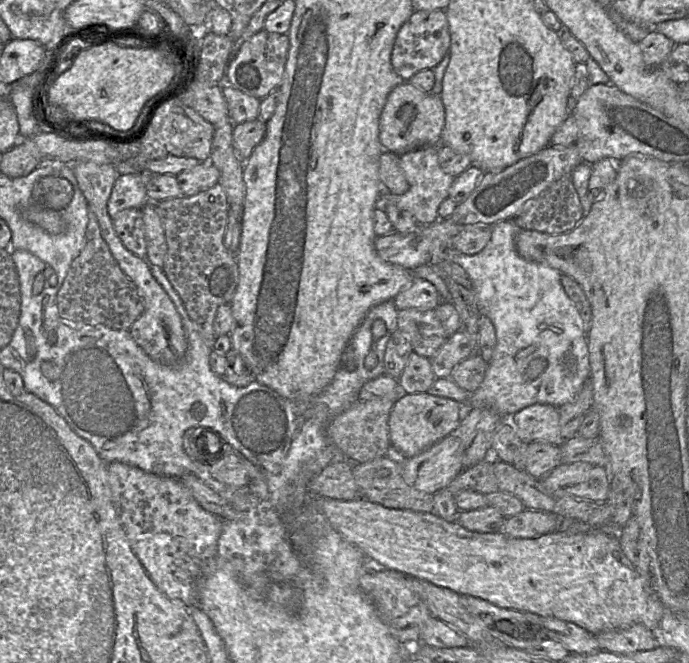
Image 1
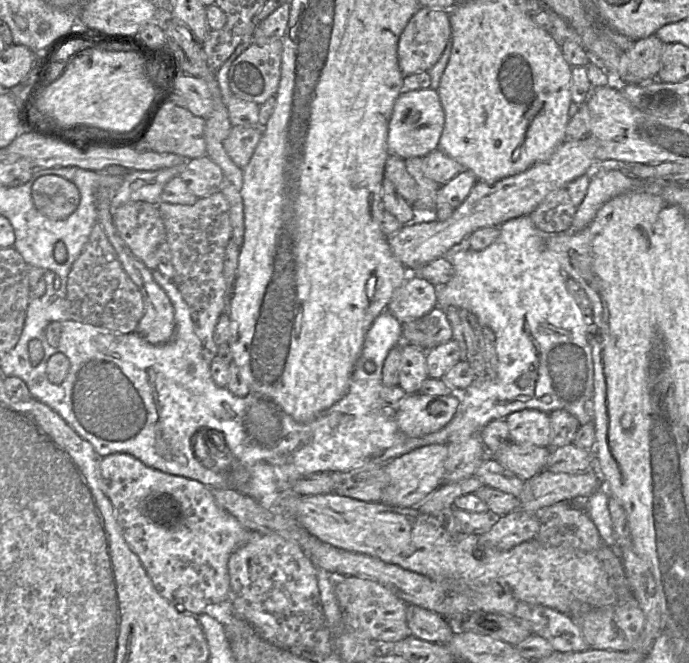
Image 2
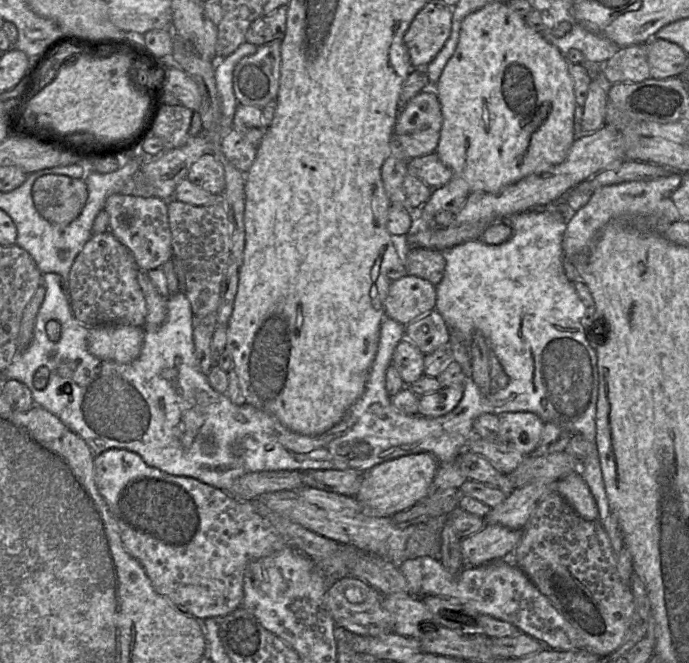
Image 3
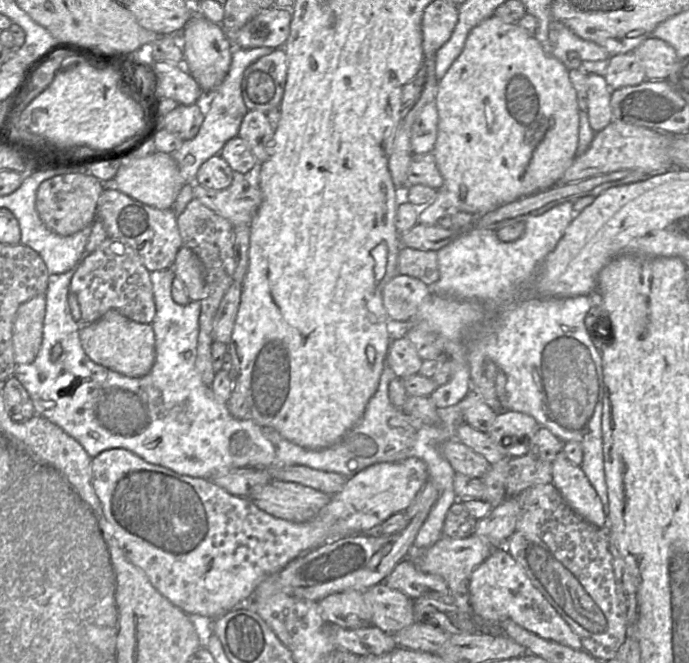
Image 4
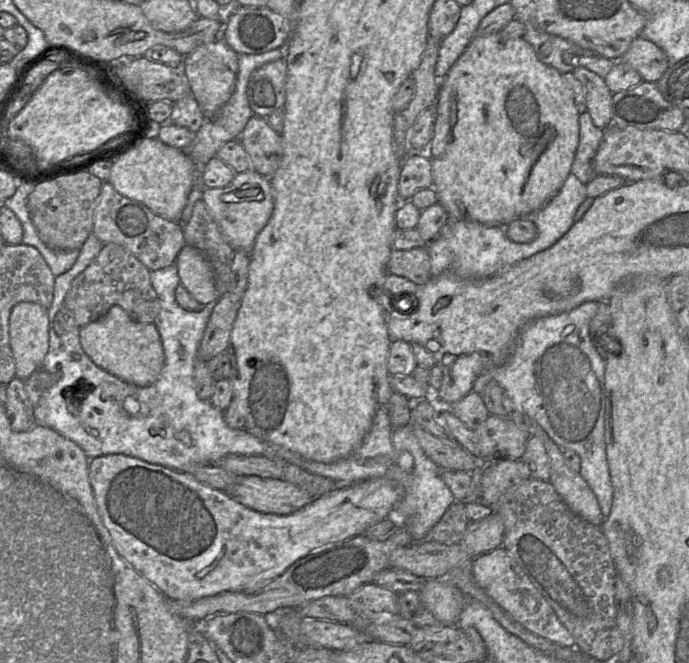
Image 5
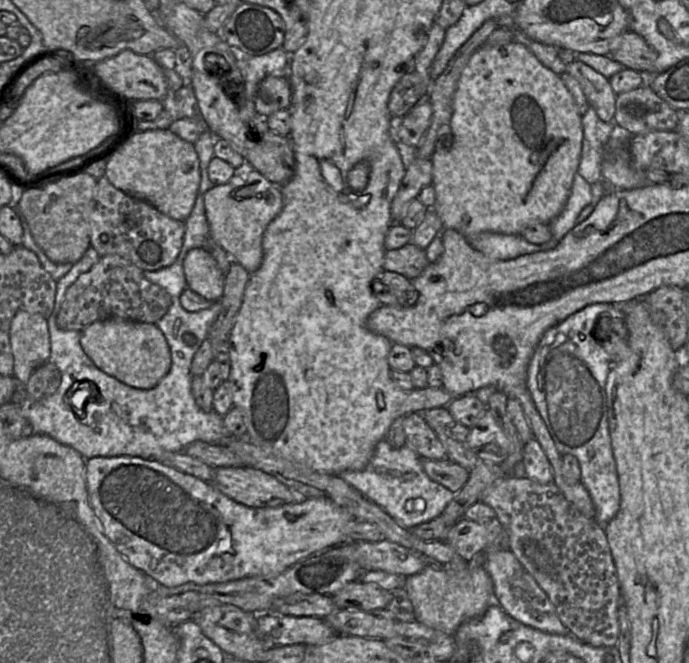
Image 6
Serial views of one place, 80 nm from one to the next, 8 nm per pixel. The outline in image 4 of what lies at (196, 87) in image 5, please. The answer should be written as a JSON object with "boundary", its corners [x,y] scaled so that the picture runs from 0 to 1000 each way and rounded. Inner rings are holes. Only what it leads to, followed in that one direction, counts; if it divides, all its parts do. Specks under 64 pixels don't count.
{"boundary":[[[280,18],[266,45],[258,50],[257,60],[266,77],[266,100],[296,142],[306,140],[329,115],[340,74],[321,39]]]}

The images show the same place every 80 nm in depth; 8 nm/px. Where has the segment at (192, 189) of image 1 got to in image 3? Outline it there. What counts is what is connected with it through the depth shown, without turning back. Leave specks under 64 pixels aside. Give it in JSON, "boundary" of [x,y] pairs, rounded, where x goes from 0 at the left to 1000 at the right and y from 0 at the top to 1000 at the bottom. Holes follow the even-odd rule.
{"boundary":[[[296,232],[279,247],[271,271],[306,293],[321,293],[327,284],[325,253],[308,232]]]}

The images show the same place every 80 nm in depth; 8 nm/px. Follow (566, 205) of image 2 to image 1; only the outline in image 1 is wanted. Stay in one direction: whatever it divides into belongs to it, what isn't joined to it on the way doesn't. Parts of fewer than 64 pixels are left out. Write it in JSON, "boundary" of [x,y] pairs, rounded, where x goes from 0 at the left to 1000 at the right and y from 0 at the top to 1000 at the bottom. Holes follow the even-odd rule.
{"boundary":[[[823,262],[823,264],[819,264],[816,268],[813,268],[811,271],[808,271],[806,276],[803,276],[795,285],[788,288],[784,294],[781,294],[779,297],[765,303],[761,308],[761,311],[758,312],[758,315],[755,317],[755,320],[746,327],[746,330],[739,330],[739,332],[746,332],[749,339],[753,341],[753,344],[756,344],[756,345],[776,347],[776,348],[806,354],[806,353],[821,351],[827,347],[833,345],[842,336],[842,333],[846,330],[846,327],[848,327],[848,320],[846,320],[846,315],[845,315],[843,302],[842,302],[842,299],[840,299],[840,296],[836,290],[836,285],[833,282],[833,278],[832,278],[832,273],[830,273],[830,262]]]}

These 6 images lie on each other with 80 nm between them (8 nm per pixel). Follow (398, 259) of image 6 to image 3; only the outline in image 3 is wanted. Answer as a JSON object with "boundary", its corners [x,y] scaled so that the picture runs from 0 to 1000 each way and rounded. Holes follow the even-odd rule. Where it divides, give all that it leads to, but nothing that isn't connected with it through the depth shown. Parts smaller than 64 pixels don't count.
{"boundary":[[[594,373],[585,376],[588,412],[636,430],[643,418],[647,401],[642,382],[630,376]]]}

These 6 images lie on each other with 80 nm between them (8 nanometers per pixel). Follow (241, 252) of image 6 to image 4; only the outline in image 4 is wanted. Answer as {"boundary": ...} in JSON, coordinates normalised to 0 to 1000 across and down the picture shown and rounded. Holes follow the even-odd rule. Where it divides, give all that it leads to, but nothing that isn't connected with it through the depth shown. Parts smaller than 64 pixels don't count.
{"boundary":[[[373,256],[370,264],[340,259],[335,278],[322,287],[299,284],[283,275],[280,297],[329,330],[337,341],[363,341],[380,305]]]}

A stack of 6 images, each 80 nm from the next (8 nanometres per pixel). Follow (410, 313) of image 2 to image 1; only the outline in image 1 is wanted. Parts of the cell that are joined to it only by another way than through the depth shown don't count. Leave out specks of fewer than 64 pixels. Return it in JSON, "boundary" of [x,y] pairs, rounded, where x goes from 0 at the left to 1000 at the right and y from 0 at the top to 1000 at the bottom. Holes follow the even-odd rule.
{"boundary":[[[601,416],[594,431],[570,451],[570,457],[576,468],[624,468],[639,459],[639,448],[626,425]]]}

